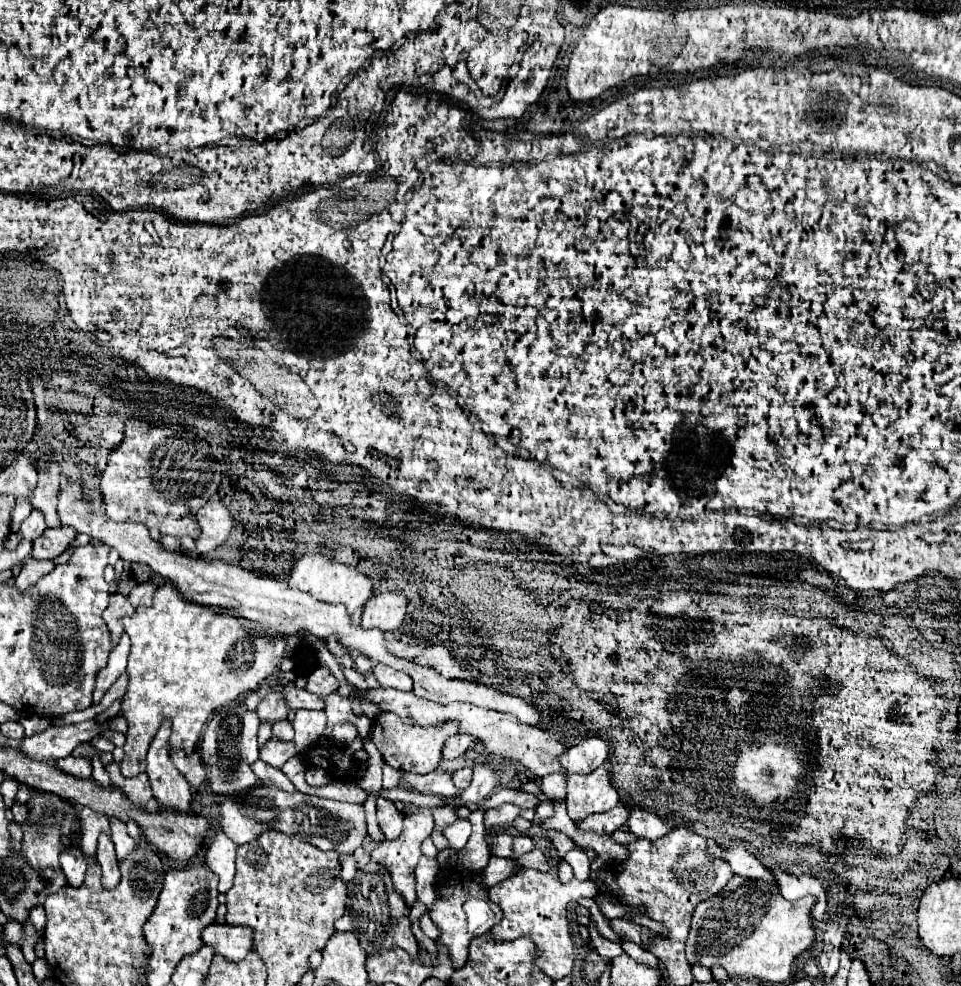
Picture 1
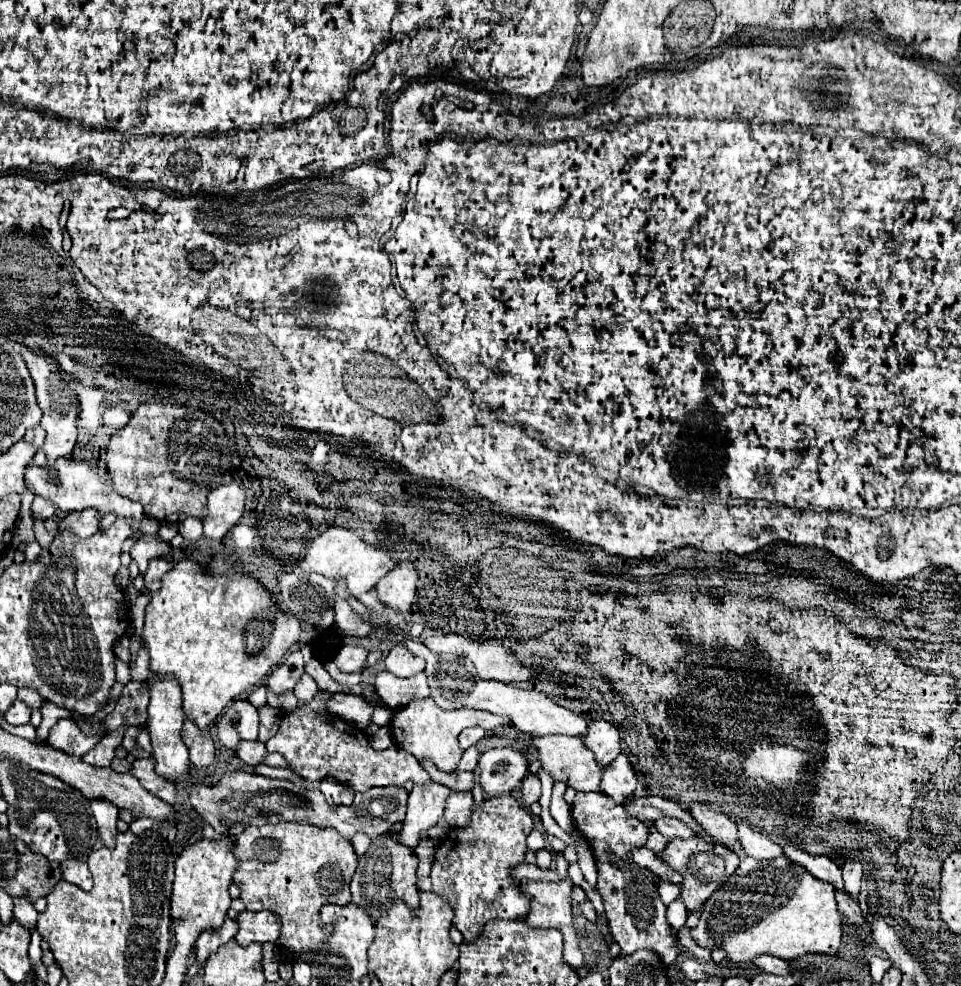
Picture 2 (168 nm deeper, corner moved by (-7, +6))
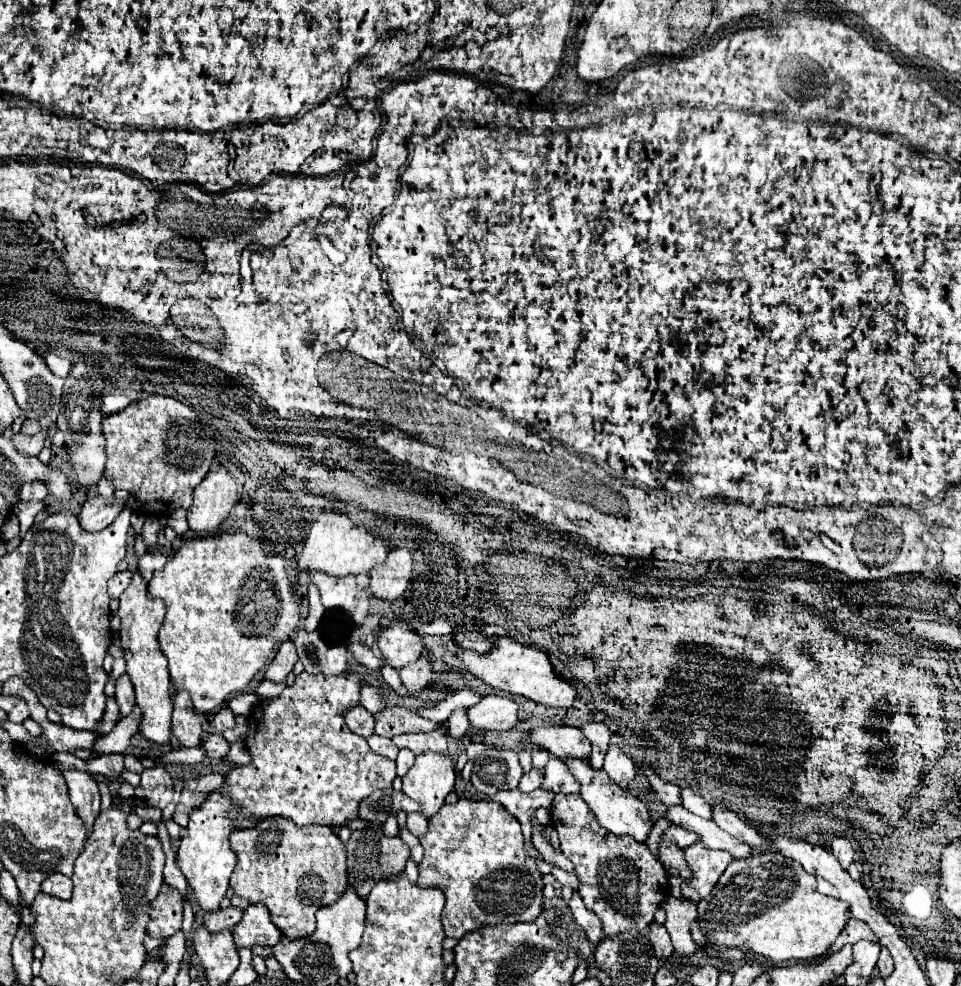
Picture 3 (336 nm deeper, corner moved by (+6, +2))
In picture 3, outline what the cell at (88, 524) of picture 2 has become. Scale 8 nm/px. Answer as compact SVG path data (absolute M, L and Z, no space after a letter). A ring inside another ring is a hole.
M114 497L88 499L80 511L80 525L86 531L102 531L122 513L122 509L124 503L120 503Z

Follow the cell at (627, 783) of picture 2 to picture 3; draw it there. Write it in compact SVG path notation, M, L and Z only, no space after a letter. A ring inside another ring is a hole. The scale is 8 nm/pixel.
M610 745L604 759L604 771L614 783L626 787L636 777L636 763L628 753L624 753L624 749L620 749L618 745Z

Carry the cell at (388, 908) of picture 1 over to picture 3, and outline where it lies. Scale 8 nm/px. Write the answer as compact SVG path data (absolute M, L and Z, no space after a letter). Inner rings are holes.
M376 823L368 829L354 829L346 845L348 851L348 883L358 889L358 895L366 899L366 893L376 885L376 879L388 877L390 873L402 873L410 857L408 845L400 837L388 837L382 831L382 825Z

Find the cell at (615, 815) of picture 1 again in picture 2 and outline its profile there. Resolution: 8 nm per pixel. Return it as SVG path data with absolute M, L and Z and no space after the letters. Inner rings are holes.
M631 797L623 809L629 813L629 817L637 817L639 821L645 821L647 825L651 825L653 821L657 821L659 817L663 815L669 815L669 817L677 817L681 819L683 823L687 823L689 827L693 827L701 837L707 837L711 839L699 825L697 821L689 815L689 811L681 809L675 801L669 801L669 799L663 799L663 797Z

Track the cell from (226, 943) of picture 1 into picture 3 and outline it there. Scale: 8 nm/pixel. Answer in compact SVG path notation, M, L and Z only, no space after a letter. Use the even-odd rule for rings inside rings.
M250 905L232 933L238 947L274 947L282 939L280 929L272 925L272 919L268 917L268 909L264 909L264 905Z

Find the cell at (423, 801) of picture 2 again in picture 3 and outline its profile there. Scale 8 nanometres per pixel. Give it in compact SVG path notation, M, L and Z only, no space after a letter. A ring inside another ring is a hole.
M444 753L416 755L414 765L402 777L402 791L422 805L422 815L432 817L454 789L454 761Z

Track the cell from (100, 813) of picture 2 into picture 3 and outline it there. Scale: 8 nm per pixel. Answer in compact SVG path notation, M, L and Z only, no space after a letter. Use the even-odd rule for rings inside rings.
M62 769L62 775L66 779L72 805L78 809L82 821L92 827L96 815L100 813L100 793L94 777L76 769Z

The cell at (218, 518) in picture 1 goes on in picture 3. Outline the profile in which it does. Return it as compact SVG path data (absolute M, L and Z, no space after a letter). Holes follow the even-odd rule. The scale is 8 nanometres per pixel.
M226 467L212 469L194 489L194 503L188 509L188 525L196 533L218 531L236 503L238 485Z

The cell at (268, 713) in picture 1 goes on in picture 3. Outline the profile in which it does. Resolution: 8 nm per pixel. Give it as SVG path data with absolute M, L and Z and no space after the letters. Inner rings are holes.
M288 639L280 645L276 657L272 659L272 663L268 665L266 669L266 679L270 681L276 681L280 683L282 679L286 679L286 675L294 669L294 663L298 661L298 655L296 655L296 649L294 649L294 643Z

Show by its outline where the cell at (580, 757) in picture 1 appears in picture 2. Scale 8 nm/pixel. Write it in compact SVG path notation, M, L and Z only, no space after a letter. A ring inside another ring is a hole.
M599 719L589 725L589 731L583 739L585 747L595 753L599 765L609 765L621 751L619 751L619 731L611 723Z

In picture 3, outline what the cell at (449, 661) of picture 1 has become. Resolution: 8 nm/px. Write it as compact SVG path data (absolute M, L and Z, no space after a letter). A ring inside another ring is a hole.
M508 635L496 637L494 643L496 643L494 649L486 655L480 655L476 651L466 651L466 649L452 649L452 651L474 677L482 679L490 687L502 689L502 691L512 693L512 695L522 695L526 699L532 699L532 701L548 705L548 707L568 709L574 703L574 697L578 693L576 687L556 675L554 667L550 665L550 659L544 651L522 645Z

